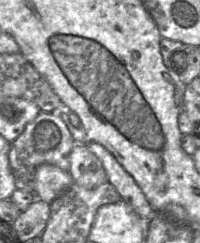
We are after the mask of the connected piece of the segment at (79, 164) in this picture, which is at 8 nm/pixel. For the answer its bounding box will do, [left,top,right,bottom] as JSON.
[69,144,108,189]

